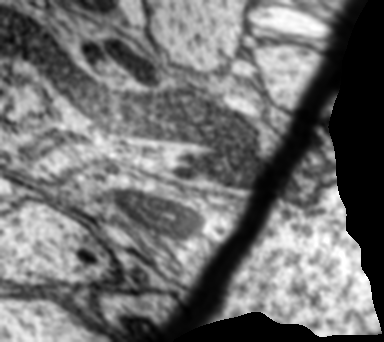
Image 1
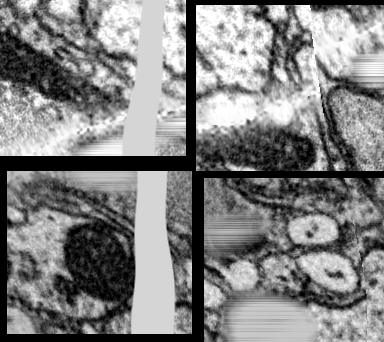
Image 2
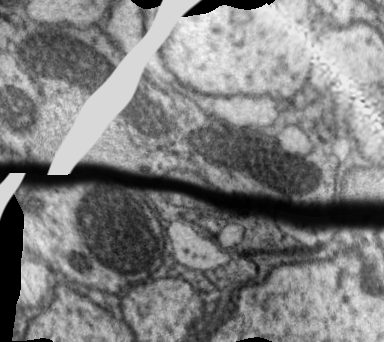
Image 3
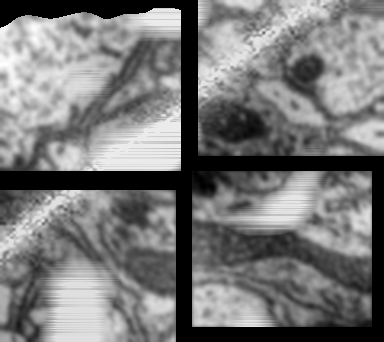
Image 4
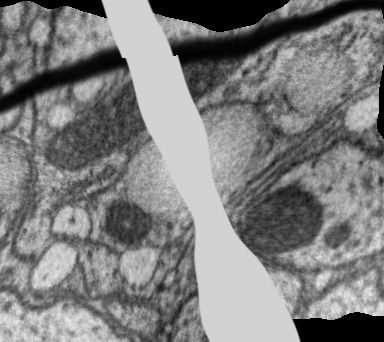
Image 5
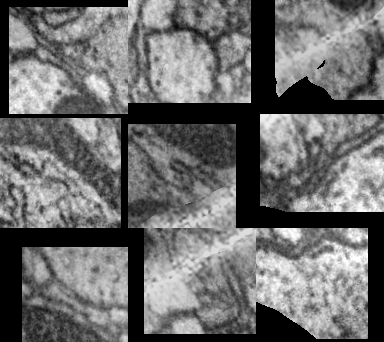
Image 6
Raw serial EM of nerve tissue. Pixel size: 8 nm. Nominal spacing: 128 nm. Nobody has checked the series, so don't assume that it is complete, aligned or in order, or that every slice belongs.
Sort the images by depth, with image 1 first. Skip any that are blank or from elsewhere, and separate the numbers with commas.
1, 4, 6, 5, 2, 3

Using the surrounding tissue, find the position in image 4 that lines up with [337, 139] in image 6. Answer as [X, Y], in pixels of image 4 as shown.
[138, 74]

